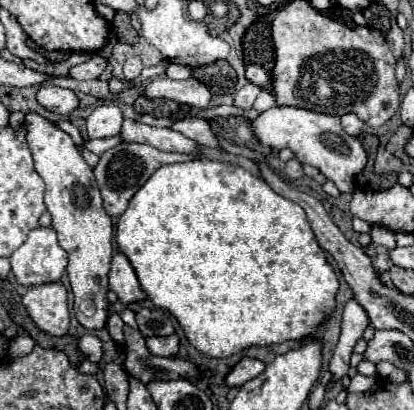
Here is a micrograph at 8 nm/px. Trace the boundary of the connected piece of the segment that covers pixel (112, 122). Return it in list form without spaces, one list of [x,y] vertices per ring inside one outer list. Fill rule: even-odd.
[[[103,103],[87,117],[87,135],[89,139],[119,135],[121,123],[123,123],[121,109],[113,103]]]

